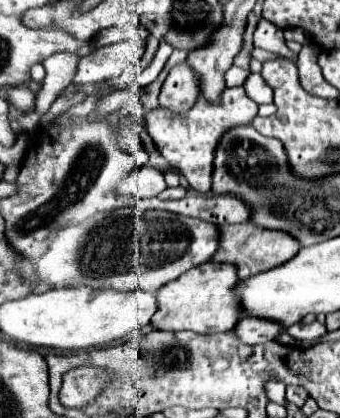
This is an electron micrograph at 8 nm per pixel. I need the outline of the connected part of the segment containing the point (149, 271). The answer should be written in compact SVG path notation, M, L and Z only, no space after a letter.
M121 207L121 209L113 209L113 211L101 211L95 217L83 221L81 225L63 227L51 241L49 249L37 259L35 271L43 283L47 283L55 289L85 285L91 289L93 287L95 289L113 289L113 291L139 289L139 291L153 293L161 285L177 279L187 269L207 263L211 259L211 255L217 251L217 243L219 243L219 231L215 225L211 225L207 221L177 215L171 211L161 211L161 209L141 211L141 209Z

